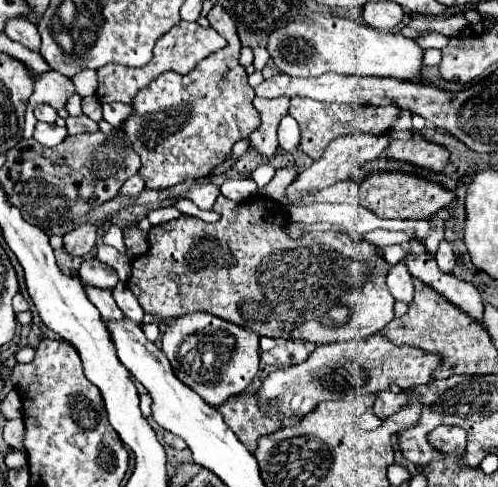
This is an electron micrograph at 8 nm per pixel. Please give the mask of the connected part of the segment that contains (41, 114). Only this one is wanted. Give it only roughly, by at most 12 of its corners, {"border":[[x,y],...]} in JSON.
{"border":[[39,105],[35,119],[55,123],[57,111],[51,105]]}

